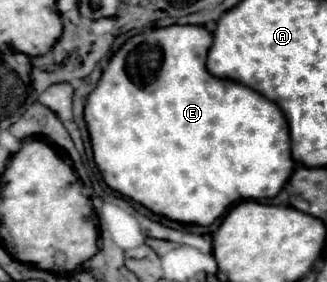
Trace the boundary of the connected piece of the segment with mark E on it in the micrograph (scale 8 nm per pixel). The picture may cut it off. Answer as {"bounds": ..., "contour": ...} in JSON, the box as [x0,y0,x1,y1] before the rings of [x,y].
{"bounds":[85,24,295,226],"contour":[[[175,24],[137,34],[111,58],[85,106],[95,164],[107,186],[159,216],[199,226],[213,224],[233,202],[275,198],[295,166],[283,112],[259,92],[211,76],[205,68],[209,46],[211,32],[203,26]]]}

